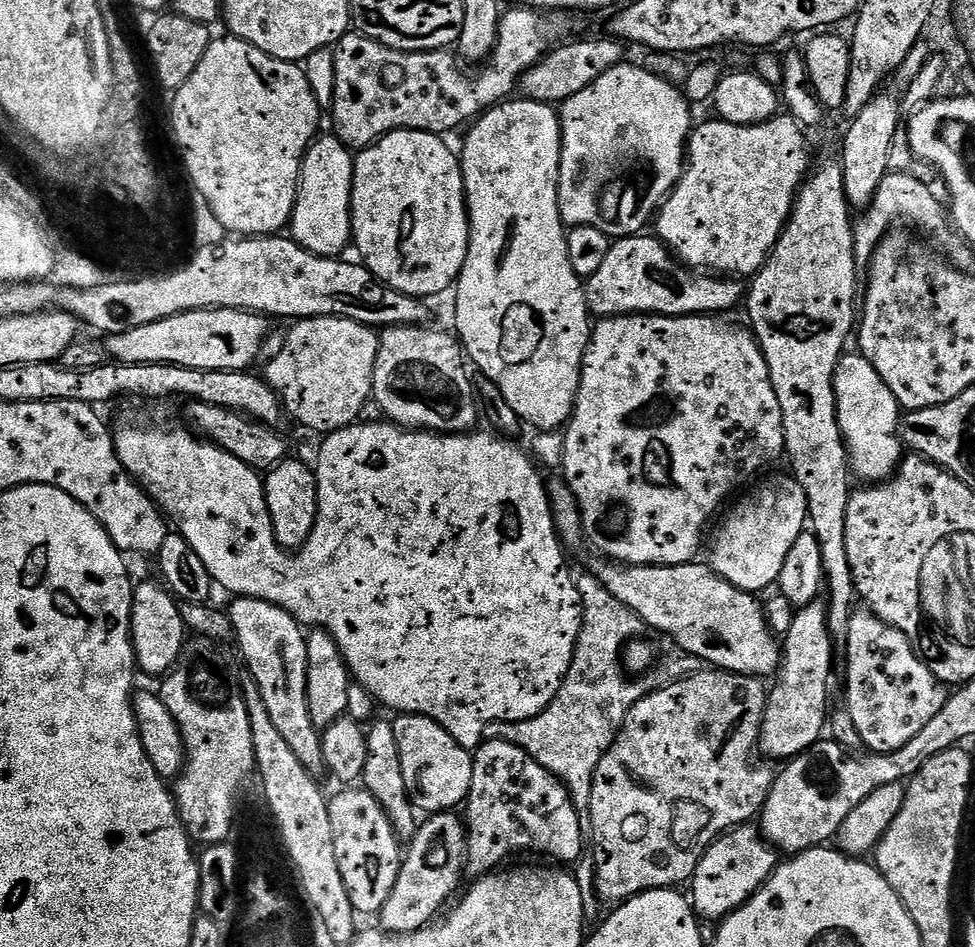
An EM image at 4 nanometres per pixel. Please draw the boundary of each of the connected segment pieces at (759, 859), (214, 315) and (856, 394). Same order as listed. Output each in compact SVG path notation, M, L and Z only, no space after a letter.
M737 826L731 832L712 843L710 850L698 862L696 873L691 878L690 903L705 921L723 921L731 912L737 912L743 904L767 884L778 867L777 849L764 839L756 826Z
M200 308L196 312L179 312L165 320L150 322L134 330L126 330L117 336L107 337L106 352L118 364L173 364L183 368L193 368L209 372L226 370L243 372L251 369L252 363L260 356L264 348L264 339L268 336L269 317L259 316L256 312L243 312L229 308Z
M845 354L840 357L840 365L836 367L834 374L834 394L838 426L846 441L850 468L855 479L856 476L860 482L883 482L889 479L900 468L906 452L902 443L902 409L894 394L890 394L886 382L878 378L878 370L874 370L868 359L859 354Z

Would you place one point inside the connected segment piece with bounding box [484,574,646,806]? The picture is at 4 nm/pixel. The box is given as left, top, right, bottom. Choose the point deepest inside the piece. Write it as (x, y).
(570, 738)

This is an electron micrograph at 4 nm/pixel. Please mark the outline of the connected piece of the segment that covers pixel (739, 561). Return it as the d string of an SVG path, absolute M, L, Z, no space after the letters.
M791 486L773 500L764 500L753 508L736 512L720 528L712 544L710 566L724 580L729 580L744 592L760 594L763 588L777 583L786 566L786 558L798 538L806 531L808 499L798 486Z

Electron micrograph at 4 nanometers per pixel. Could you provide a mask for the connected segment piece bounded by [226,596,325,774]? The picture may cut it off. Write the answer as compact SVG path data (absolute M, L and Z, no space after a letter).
M242 596L231 601L233 604L226 608L229 619L232 620L235 641L240 642L240 652L244 655L247 671L252 672L254 680L261 688L261 696L266 704L270 721L287 745L293 750L302 766L313 774L325 771L324 745L321 733L310 718L310 706L306 702L306 670L308 669L308 638L299 620L289 614L285 608L259 600L253 596Z

